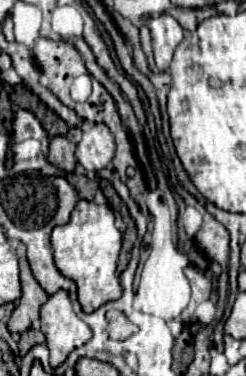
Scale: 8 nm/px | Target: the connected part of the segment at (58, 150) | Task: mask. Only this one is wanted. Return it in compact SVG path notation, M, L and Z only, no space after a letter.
M52 137L50 139L50 153L48 153L48 161L52 165L56 165L62 171L74 171L76 167L76 157L74 157L74 149L76 145L66 139L66 137Z

